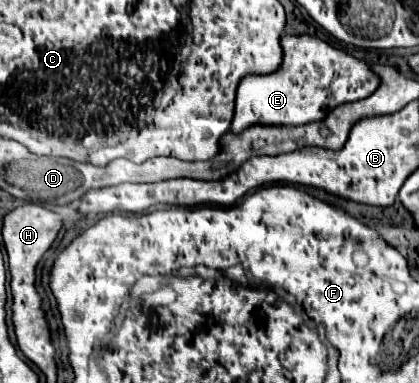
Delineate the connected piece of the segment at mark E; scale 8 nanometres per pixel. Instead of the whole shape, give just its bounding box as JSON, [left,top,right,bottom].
[231,36,379,132]

